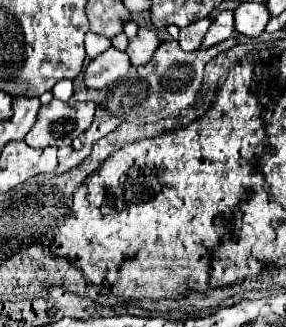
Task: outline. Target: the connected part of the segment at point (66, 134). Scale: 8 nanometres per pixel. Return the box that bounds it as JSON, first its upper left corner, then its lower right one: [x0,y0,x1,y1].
[25,100,95,148]

